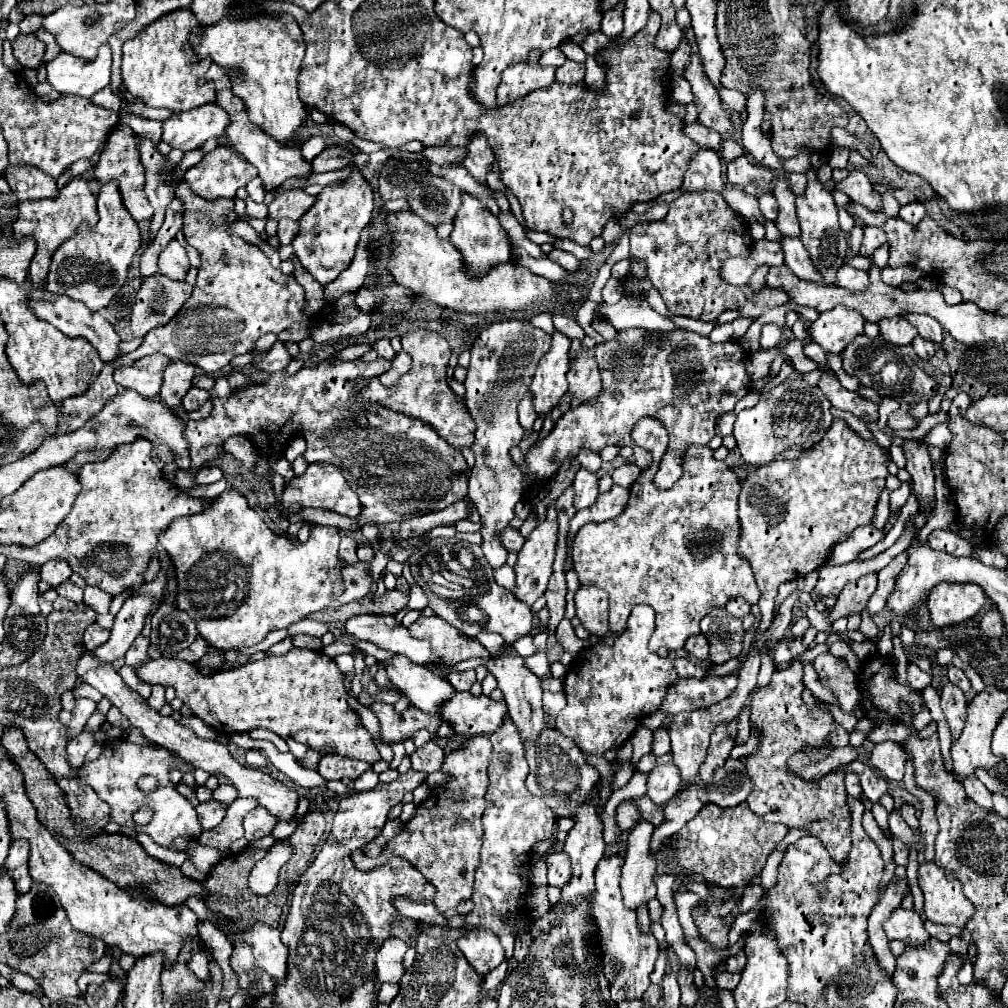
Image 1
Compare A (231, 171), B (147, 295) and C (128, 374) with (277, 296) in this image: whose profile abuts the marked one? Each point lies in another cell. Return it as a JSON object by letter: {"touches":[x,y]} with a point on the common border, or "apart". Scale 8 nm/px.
{"A":{"touches":[203,197]},"B":{"touches":[173,317]},"C":{"touches":[136,363]}}

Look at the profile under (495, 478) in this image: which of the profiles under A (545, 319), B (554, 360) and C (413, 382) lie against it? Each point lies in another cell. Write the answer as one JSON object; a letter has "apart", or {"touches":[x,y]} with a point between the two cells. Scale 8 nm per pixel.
{"A":{"touches":[538,328]},"B":{"touches":[539,362]},"C":{"touches":[472,419]}}

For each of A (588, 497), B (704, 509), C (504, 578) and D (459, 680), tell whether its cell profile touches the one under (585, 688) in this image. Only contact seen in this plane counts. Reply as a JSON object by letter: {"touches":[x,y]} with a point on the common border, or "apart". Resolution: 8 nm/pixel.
{"A":"apart","B":{"touches":[654,624]},"C":"apart","D":"apart"}

